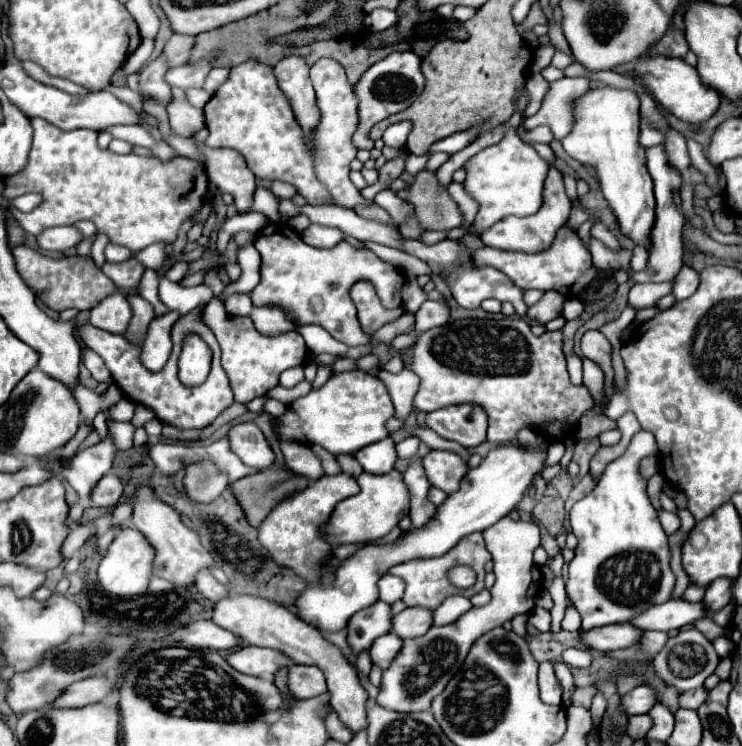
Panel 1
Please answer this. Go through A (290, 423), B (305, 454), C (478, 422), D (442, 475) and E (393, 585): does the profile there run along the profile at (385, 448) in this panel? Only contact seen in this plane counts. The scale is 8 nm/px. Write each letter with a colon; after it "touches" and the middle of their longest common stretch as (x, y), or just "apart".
A: touches (370, 443)
B: apart
C: apart
D: apart
E: apart

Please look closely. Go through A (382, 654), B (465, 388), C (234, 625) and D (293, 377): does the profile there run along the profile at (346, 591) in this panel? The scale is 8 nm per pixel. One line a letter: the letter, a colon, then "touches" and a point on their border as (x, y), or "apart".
A: apart
B: touches (504, 444)
C: touches (306, 623)
D: apart

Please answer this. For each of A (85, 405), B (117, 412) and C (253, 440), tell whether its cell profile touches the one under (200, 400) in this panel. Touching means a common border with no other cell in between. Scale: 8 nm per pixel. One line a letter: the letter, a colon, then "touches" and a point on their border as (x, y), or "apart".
A: touches (119, 389)
B: touches (130, 399)
C: apart

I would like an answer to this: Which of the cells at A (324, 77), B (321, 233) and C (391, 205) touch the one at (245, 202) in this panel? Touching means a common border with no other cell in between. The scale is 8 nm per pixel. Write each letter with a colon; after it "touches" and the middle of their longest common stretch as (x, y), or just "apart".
A: touches (238, 152)
B: apart
C: apart

